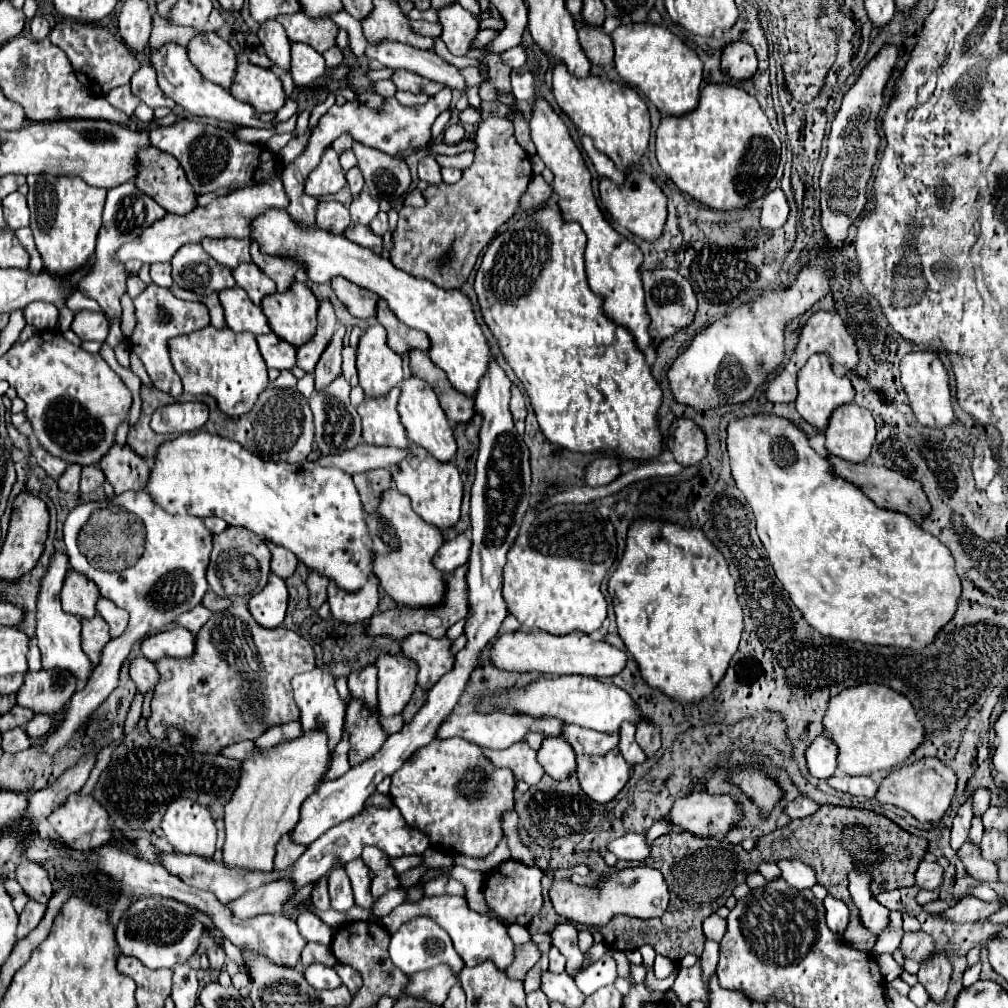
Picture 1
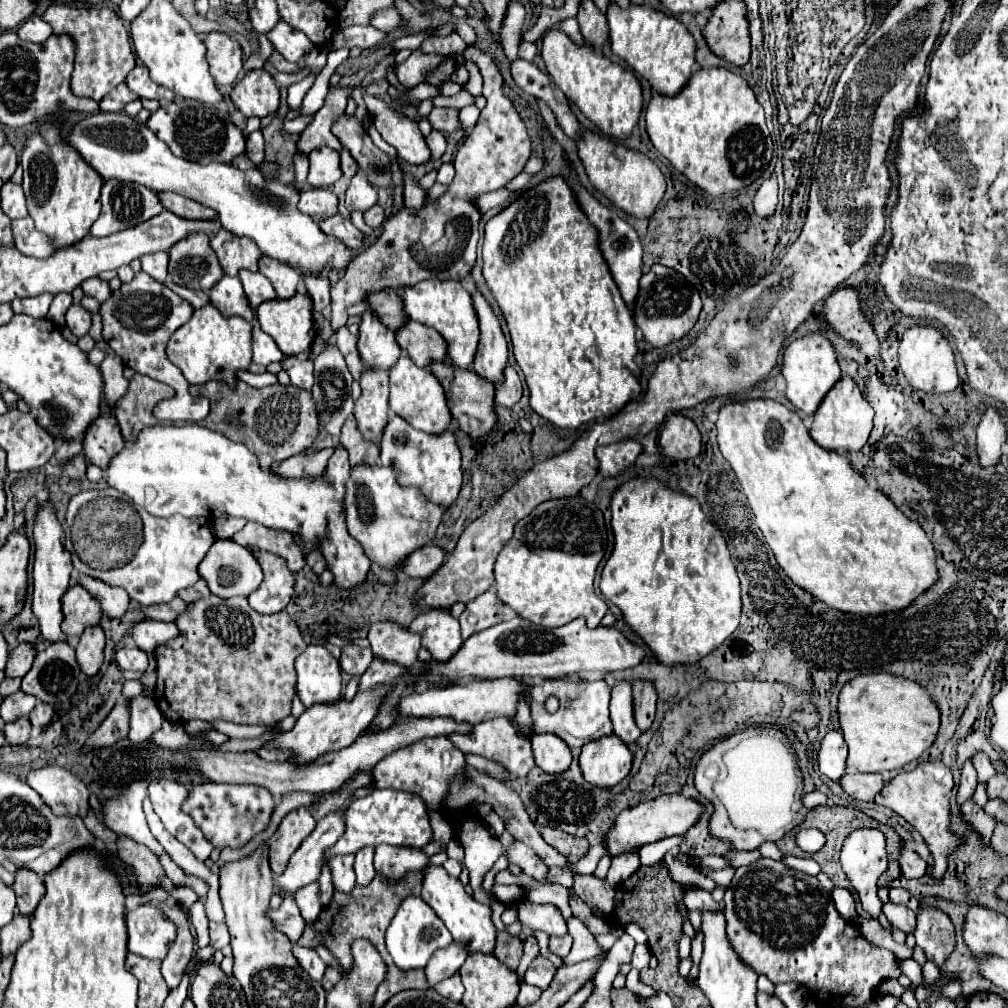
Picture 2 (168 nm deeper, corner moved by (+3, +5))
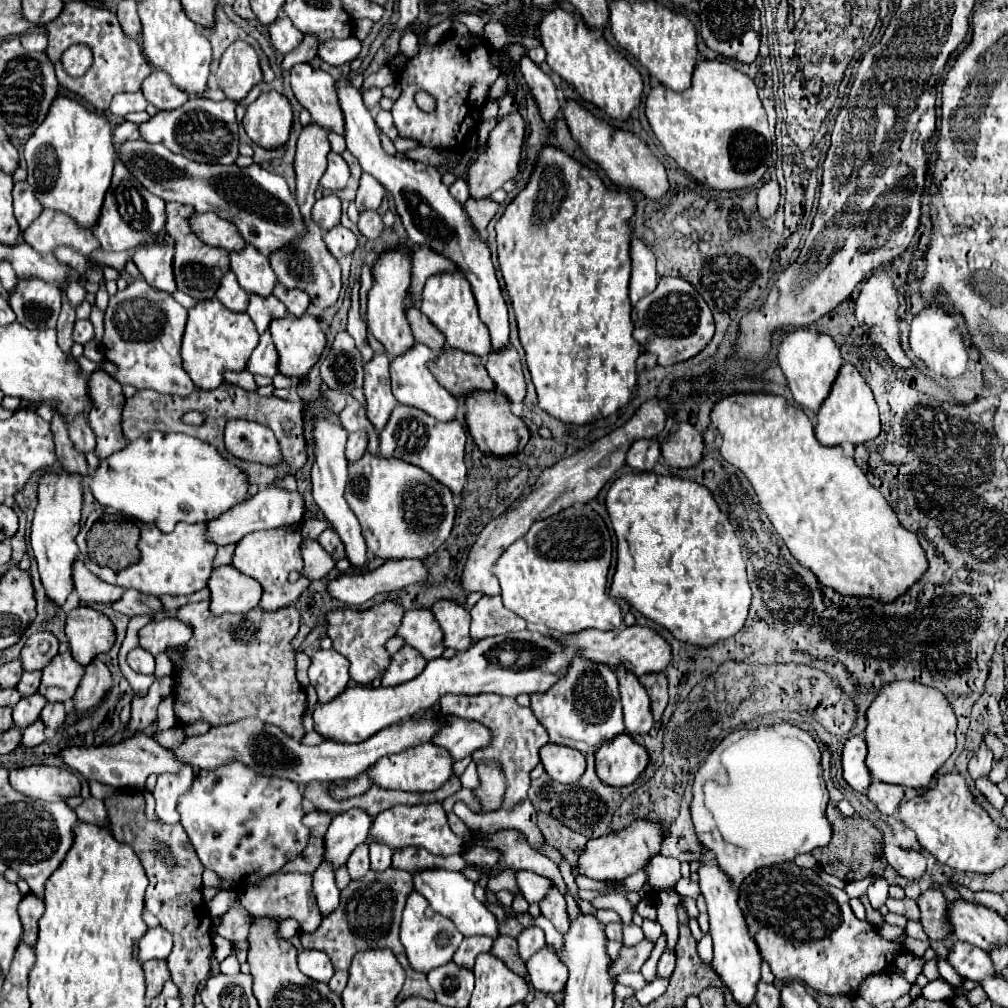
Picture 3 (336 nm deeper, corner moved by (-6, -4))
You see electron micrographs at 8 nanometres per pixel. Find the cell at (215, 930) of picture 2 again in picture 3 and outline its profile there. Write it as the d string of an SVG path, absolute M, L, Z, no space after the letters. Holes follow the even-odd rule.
M234 906L232 910L228 910L222 918L220 924L216 928L216 934L232 940L232 942L242 942L248 938L248 930L250 930L252 918L248 914L248 910L244 910L242 906Z

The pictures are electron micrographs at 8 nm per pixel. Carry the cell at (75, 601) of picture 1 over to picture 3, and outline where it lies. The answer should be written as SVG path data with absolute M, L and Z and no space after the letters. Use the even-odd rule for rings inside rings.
M80 606L68 614L66 638L78 664L88 666L96 656L106 654L116 640L112 622L94 608Z

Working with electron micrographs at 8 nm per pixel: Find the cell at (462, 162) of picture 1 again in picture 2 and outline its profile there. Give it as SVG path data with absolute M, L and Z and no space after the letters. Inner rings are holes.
M431 131L427 137L425 137L425 141L427 141L427 145L429 145L429 149L431 149L431 159L433 161L437 161L443 153L445 153L445 137L443 137L443 133L439 133L439 131Z

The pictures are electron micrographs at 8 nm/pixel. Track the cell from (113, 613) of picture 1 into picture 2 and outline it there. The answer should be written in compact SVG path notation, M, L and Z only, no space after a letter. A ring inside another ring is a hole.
M79 575L77 581L101 603L103 615L107 617L123 617L129 609L129 595L125 589L115 589L111 585L103 585L103 581L95 581L93 577Z

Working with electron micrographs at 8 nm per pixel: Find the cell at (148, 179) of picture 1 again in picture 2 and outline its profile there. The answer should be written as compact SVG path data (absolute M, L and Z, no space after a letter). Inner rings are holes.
M169 191L159 193L159 201L167 211L171 211L171 213L183 217L183 219L211 219L211 217L217 217L217 213L213 209L209 209L205 205L199 205L199 203L187 199L187 197L169 193Z

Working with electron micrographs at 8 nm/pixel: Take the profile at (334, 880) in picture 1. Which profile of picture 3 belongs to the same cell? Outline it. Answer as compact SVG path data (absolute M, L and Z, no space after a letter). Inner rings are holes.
M360 844L348 858L348 872L352 876L352 880L362 878L368 870L370 870L370 856L368 856L368 844Z

